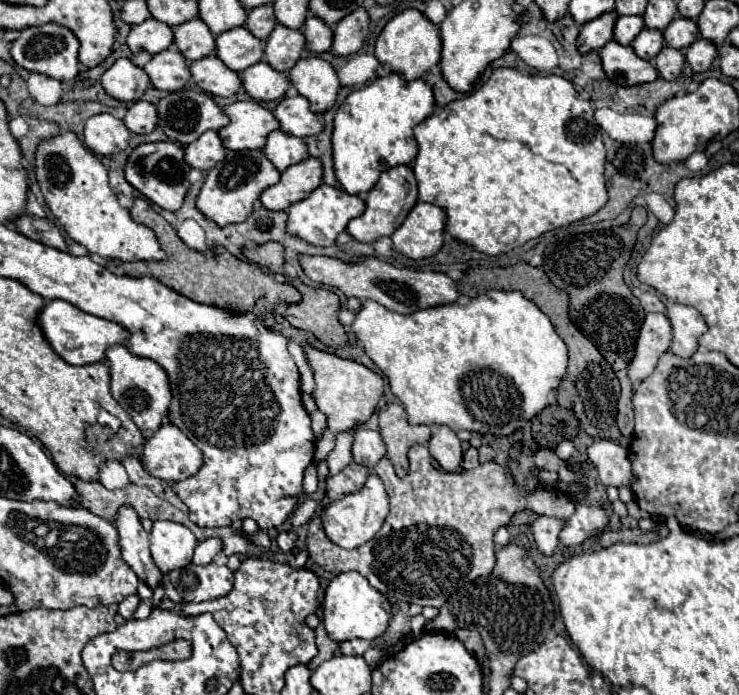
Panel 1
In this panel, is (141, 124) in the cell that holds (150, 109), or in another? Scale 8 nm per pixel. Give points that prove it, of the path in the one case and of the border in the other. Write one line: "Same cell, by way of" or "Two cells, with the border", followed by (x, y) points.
Same cell, by way of (147, 121)

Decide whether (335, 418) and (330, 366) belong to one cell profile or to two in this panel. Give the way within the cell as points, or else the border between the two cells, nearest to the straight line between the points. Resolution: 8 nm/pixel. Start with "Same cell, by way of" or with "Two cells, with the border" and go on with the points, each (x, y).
Same cell, by way of (332, 392)

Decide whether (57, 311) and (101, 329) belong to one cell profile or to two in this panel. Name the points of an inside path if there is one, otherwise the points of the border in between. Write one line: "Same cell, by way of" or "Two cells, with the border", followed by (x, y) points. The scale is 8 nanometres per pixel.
Same cell, by way of (74, 323)

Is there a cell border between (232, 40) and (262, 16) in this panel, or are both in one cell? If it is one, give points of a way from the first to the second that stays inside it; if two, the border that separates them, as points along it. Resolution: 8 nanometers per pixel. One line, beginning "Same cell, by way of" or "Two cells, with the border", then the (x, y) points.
Two cells, with the border (244, 25), (254, 36), (256, 36), (256, 38), (258, 38), (258, 40), (264, 42)

